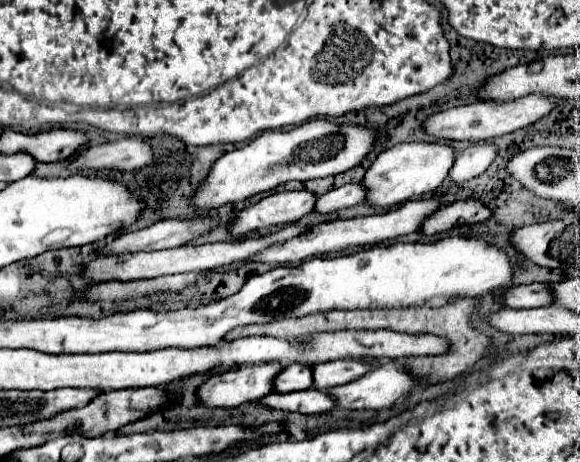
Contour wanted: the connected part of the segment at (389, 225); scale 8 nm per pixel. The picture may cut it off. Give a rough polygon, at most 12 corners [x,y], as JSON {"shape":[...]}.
{"shape":[[406,201],[388,213],[322,227],[250,261],[302,263],[316,253],[370,247],[416,233],[442,205]]}

